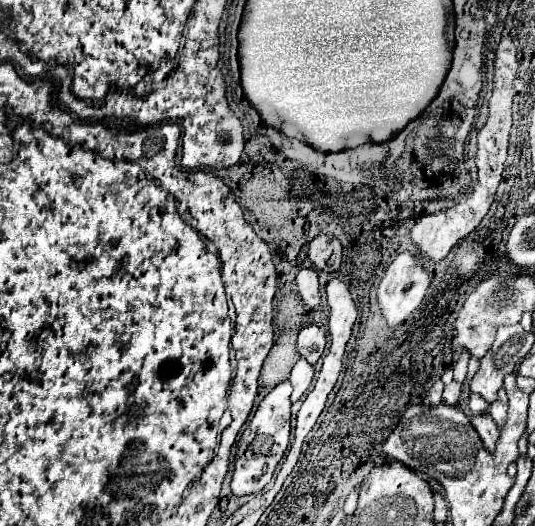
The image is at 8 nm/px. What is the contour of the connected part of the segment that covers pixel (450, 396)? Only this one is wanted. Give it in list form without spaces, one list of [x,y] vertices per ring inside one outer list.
[[[452,382],[452,384],[448,384],[448,386],[444,388],[442,400],[444,400],[446,404],[450,404],[450,406],[456,406],[456,402],[458,402],[458,398],[460,398],[460,392],[462,392],[462,384],[460,384],[460,382]]]

